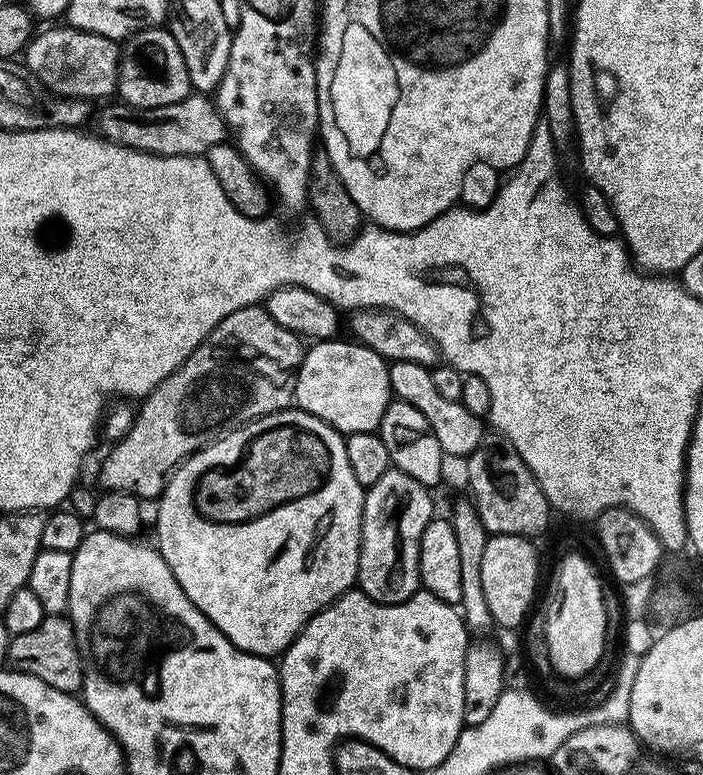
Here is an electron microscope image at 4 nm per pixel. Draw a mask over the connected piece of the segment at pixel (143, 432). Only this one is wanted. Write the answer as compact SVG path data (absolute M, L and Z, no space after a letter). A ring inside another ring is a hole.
M260 306L234 310L148 396L135 413L130 430L115 441L100 464L101 489L128 492L141 501L155 501L170 473L187 456L228 432L263 416L283 412L294 400L295 369L304 359L301 341L286 326L278 326Z

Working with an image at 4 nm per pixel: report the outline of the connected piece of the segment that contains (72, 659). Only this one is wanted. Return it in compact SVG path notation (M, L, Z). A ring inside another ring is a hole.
M64 614L45 615L42 626L11 637L8 642L7 663L15 671L25 672L54 686L54 690L76 694L84 687L84 664L80 660L72 622Z

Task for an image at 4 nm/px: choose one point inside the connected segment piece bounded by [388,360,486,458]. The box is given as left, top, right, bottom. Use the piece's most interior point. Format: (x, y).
(459, 433)

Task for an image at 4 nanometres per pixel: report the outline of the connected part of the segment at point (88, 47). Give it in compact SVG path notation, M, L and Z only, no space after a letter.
M48 26L45 32L37 31L28 41L28 47L23 53L22 60L26 67L41 80L49 90L58 96L78 96L97 102L103 96L113 95L116 92L116 79L120 69L121 45L110 38L102 38L102 34L83 32L77 28Z

